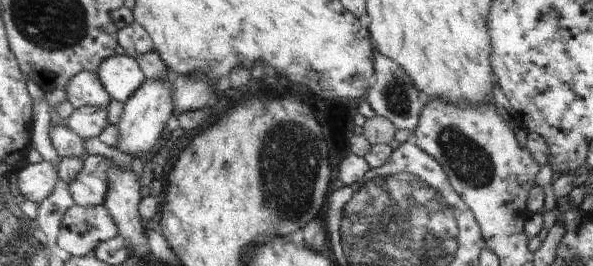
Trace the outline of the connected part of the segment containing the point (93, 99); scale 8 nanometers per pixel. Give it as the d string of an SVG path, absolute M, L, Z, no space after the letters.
M91 71L77 74L77 76L67 84L67 90L65 92L68 99L67 101L71 103L74 109L85 106L106 108L114 101L109 95L109 92L105 90L105 86L101 83L100 77Z

